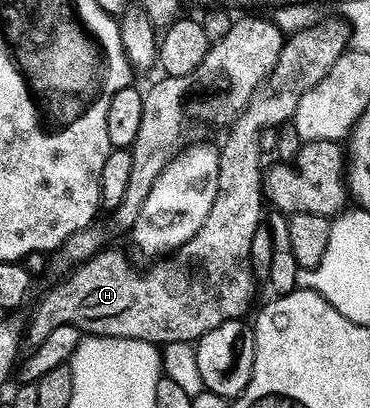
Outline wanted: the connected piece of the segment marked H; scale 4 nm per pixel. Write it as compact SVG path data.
M327 17L318 21L306 29L294 30L284 40L277 67L273 67L249 103L245 103L241 115L226 130L227 138L218 146L217 199L213 199L213 207L197 235L175 252L148 264L151 266L144 273L134 273L127 266L126 255L110 247L82 262L72 277L53 286L36 303L31 321L29 317L25 325L28 346L40 345L45 335L62 325L78 329L83 335L141 339L160 347L178 341L194 343L205 331L244 316L255 297L257 281L257 274L251 269L251 244L265 213L261 135L264 129L279 129L288 124L301 95L321 83L329 67L349 48L351 27L346 20Z

